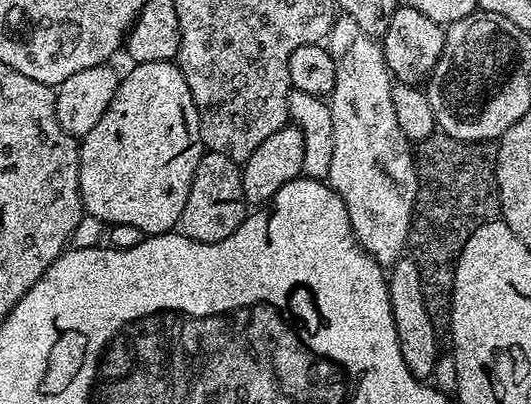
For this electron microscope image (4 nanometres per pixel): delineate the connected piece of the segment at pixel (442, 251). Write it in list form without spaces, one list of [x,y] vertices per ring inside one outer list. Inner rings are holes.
[[[434,132],[417,147],[415,174],[419,177],[419,190],[415,196],[415,211],[418,219],[411,222],[409,253],[419,268],[419,278],[423,281],[423,298],[436,327],[447,321],[448,293],[450,292],[451,265],[455,265],[455,253],[461,252],[463,237],[469,238],[477,227],[498,218],[499,188],[495,182],[496,150],[487,143],[468,143],[448,137],[444,132]]]

